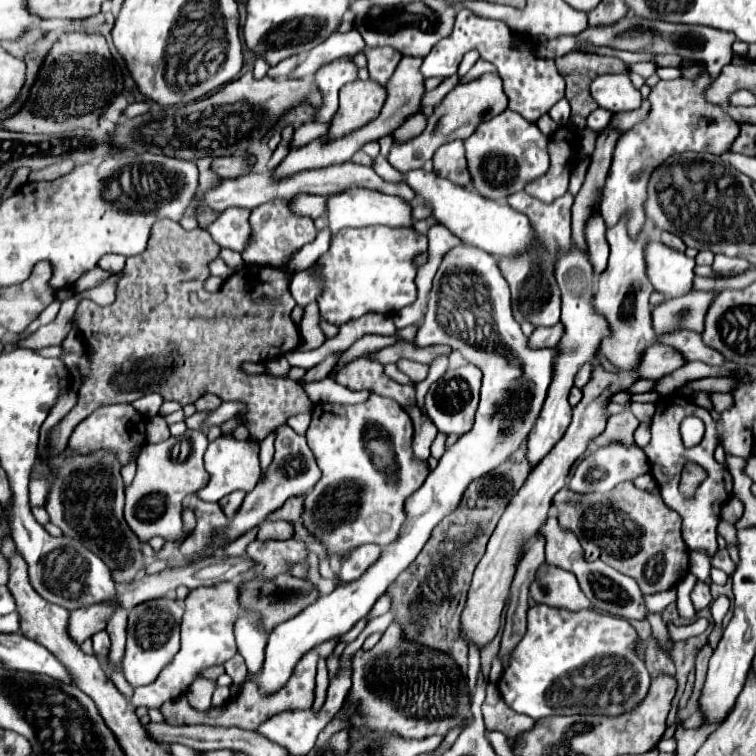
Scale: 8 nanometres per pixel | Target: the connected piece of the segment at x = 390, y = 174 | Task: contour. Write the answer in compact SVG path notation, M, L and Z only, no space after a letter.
M381 154L373 160L373 170L375 170L381 178L385 178L387 182L399 182L399 180L401 180L401 172L393 170L393 166L391 166L391 164L387 162L387 158L381 156Z

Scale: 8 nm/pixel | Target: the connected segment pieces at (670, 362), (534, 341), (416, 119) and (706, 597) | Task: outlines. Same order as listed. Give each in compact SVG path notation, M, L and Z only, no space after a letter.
M657 344L657 346L651 346L643 354L641 366L637 366L637 372L641 374L641 378L655 378L657 380L657 378L663 378L663 376L675 372L681 366L685 366L685 358L677 348Z
M559 322L553 328L535 328L535 332L529 338L529 344L537 348L555 348L561 336L563 336L563 324Z
M423 112L409 116L407 122L393 132L395 140L397 140L397 142L407 142L407 140L415 138L417 134L421 134L421 130L425 130L425 122L427 122L427 116L425 116Z
M697 582L693 592L691 592L691 600L693 600L693 608L699 612L703 608L707 608L711 604L711 592L709 592L709 586L705 582Z

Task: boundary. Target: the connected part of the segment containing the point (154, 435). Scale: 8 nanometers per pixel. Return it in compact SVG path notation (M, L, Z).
M155 416L155 418L149 420L149 424L147 424L147 438L151 442L163 442L163 440L169 438L169 426L165 424L163 418Z

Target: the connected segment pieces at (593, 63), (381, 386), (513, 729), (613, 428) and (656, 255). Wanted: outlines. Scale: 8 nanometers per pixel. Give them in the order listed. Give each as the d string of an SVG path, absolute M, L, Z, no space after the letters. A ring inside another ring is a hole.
M571 52L559 56L555 62L567 84L565 98L571 104L569 126L577 129L586 127L587 117L593 112L595 100L589 92L591 82L601 74L629 74L629 66L615 56Z
M359 358L359 360L353 360L343 366L337 372L335 382L339 382L341 386L345 386L349 390L365 390L365 388L373 390L375 394L393 398L403 408L415 402L415 388L413 386L393 382L391 378L385 376L383 366L379 362L371 362L367 358Z
M487 686L487 698L483 702L483 714L485 714L485 728L487 730L501 730L511 742L515 734L521 734L529 728L533 728L533 718L525 714L513 712L501 698L497 686Z
M627 408L625 412L613 414L607 420L607 428L605 428L603 434L599 434L595 438L595 444L597 446L607 446L609 442L615 442L615 440L625 442L625 444L633 444L633 432L635 432L637 426L639 426L639 420Z
M649 240L645 246L647 276L665 298L677 298L691 290L695 260L665 246L661 240Z

